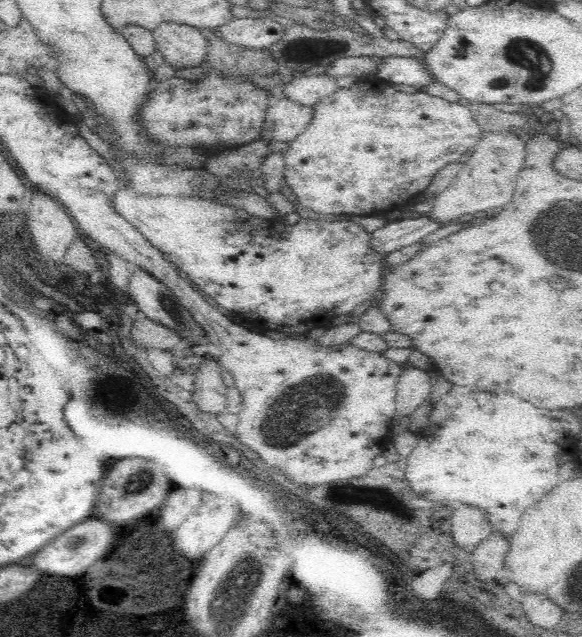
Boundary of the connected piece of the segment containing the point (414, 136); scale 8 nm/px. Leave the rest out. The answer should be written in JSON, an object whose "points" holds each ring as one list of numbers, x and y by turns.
{"points":[[376,76,373,79,357,81,347,89,338,88,331,95,319,100,313,108,314,114,309,125,303,133,290,141,288,144,289,149,284,153,284,178,289,189,294,192,296,199,298,199,300,206,325,215,329,215,329,213,331,215,341,215,341,213,347,213,347,215,377,214,381,211,387,213,395,208,406,207,413,197,423,193,440,169,443,170,446,165,458,162,461,155,468,155,479,143,482,133,482,129,477,125,469,108,461,106,455,99,450,102,418,90,413,92,397,91,393,83,387,83]]}

